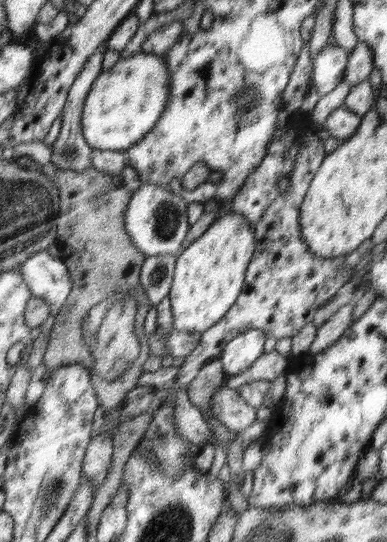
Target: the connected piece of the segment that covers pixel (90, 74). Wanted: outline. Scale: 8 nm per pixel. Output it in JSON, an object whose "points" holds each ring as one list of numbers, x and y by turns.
{"points":[[103,43,97,52,88,58,81,73,76,77,76,80,70,87,64,108,61,112,62,126,60,127,60,132,56,137,56,140,51,144,52,156,50,163,55,166,55,168,59,168,59,170,75,170,76,172,82,172,91,167,91,154,93,148,86,144,85,138,83,137,81,116,87,92,89,91,91,84,102,72,102,57,104,56,106,49,106,43]]}

